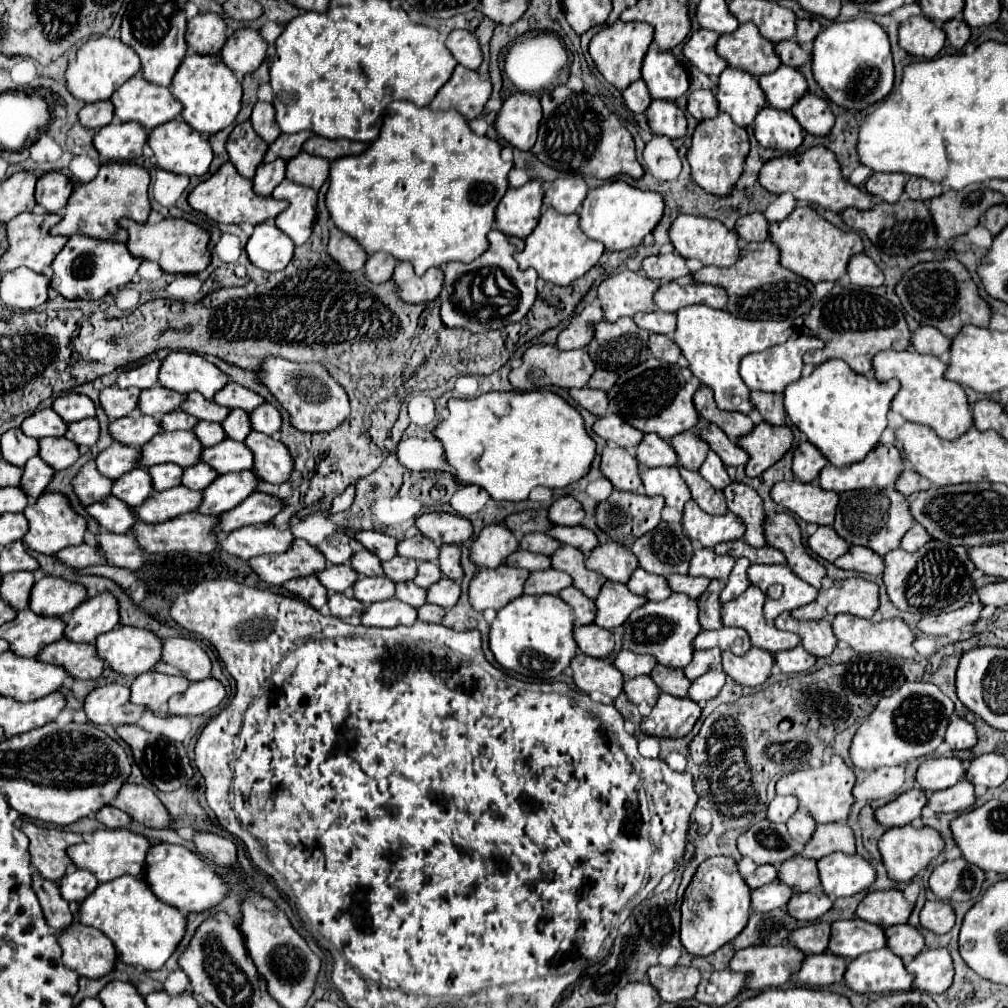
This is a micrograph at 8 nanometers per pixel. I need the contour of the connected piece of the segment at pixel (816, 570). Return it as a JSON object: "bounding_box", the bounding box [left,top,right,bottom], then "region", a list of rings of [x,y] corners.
{"bounding_box":[765,513,827,589],"region":[[[789,513],[767,515],[765,537],[767,545],[785,553],[787,565],[793,569],[793,573],[797,573],[797,577],[821,589],[821,579],[827,575],[827,569],[807,553],[801,541],[801,527]]]}

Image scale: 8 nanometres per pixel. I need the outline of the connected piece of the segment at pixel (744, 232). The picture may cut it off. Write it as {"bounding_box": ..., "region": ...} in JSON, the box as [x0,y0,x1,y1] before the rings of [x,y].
{"bounding_box":[735,213,769,243],"region":[[[749,213],[749,215],[739,217],[735,231],[747,243],[765,241],[769,239],[769,221],[765,219],[763,213]]]}

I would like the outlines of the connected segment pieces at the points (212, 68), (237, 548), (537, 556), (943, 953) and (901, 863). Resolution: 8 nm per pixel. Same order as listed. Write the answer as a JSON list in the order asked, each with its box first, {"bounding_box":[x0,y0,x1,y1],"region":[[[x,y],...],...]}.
[{"bounding_box":[171,55,241,135],"region":[[[187,55],[179,65],[171,93],[177,101],[181,101],[183,111],[181,117],[187,125],[191,125],[199,133],[215,135],[221,129],[229,127],[239,113],[241,107],[241,83],[235,79],[233,71],[223,65],[219,57],[201,57],[201,55]]]},{"bounding_box":[221,525,293,559],"region":[[[249,525],[231,531],[227,537],[221,539],[221,549],[237,555],[241,559],[251,559],[257,555],[267,553],[285,553],[293,543],[291,529],[279,531],[273,525]]]},{"bounding_box":[507,549,551,571],"region":[[[519,549],[519,551],[515,551],[507,559],[507,565],[523,567],[523,569],[529,569],[529,571],[543,571],[543,569],[549,569],[551,567],[551,557],[541,555],[541,553],[531,553],[531,551]]]},{"bounding_box":[905,949,953,993],"region":[[[923,949],[913,961],[905,963],[913,975],[913,989],[923,993],[943,993],[953,981],[953,963],[947,949]]]},{"bounding_box":[879,825,943,883],"region":[[[913,825],[893,827],[893,829],[887,829],[879,839],[879,853],[887,869],[887,877],[895,883],[911,881],[917,873],[921,873],[927,867],[931,857],[937,857],[941,853],[941,849],[943,849],[943,841],[939,833],[931,827],[913,827]]]}]

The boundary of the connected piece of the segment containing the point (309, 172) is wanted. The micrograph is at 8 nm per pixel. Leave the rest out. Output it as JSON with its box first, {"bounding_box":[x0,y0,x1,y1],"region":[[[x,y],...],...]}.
{"bounding_box":[287,153,329,189],"region":[[[299,153],[297,157],[287,161],[287,179],[297,185],[319,189],[327,177],[329,177],[329,161],[325,161],[323,157]]]}

